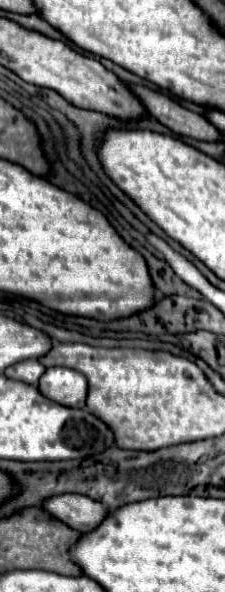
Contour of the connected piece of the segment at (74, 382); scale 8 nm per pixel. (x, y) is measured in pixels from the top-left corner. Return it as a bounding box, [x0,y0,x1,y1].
[39,368,87,408]

